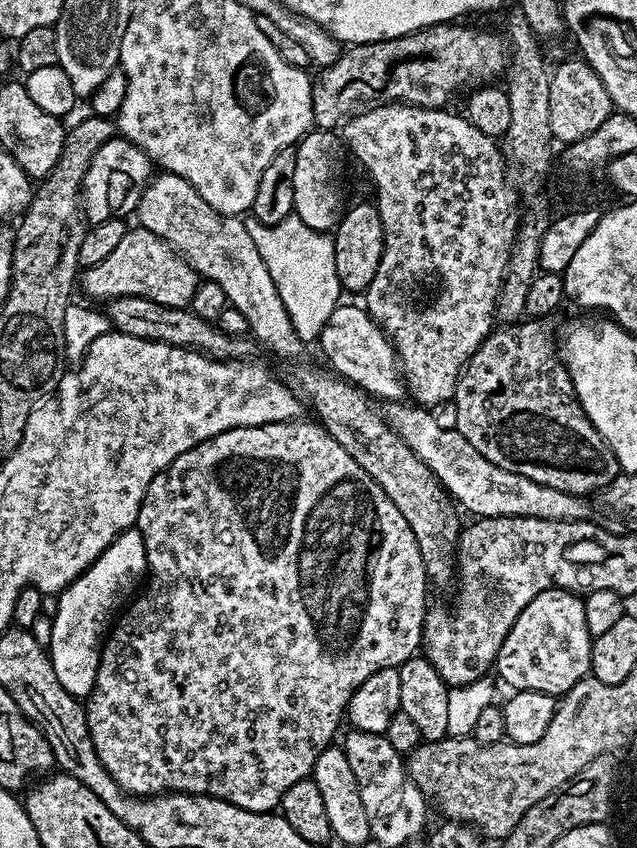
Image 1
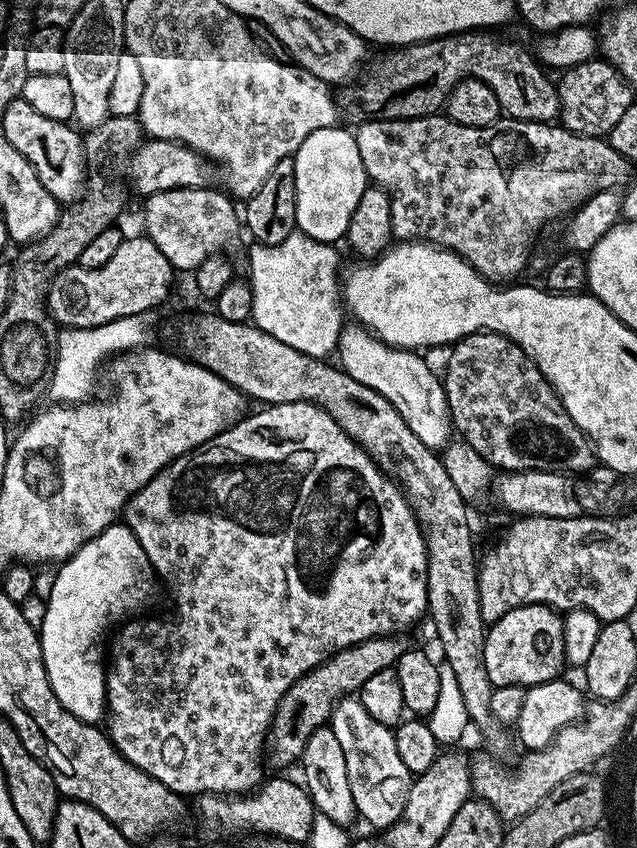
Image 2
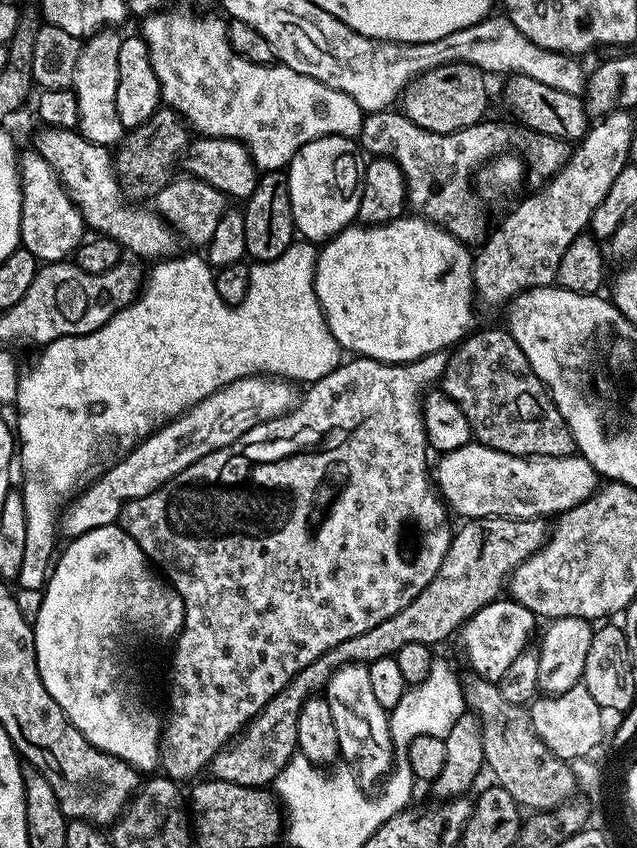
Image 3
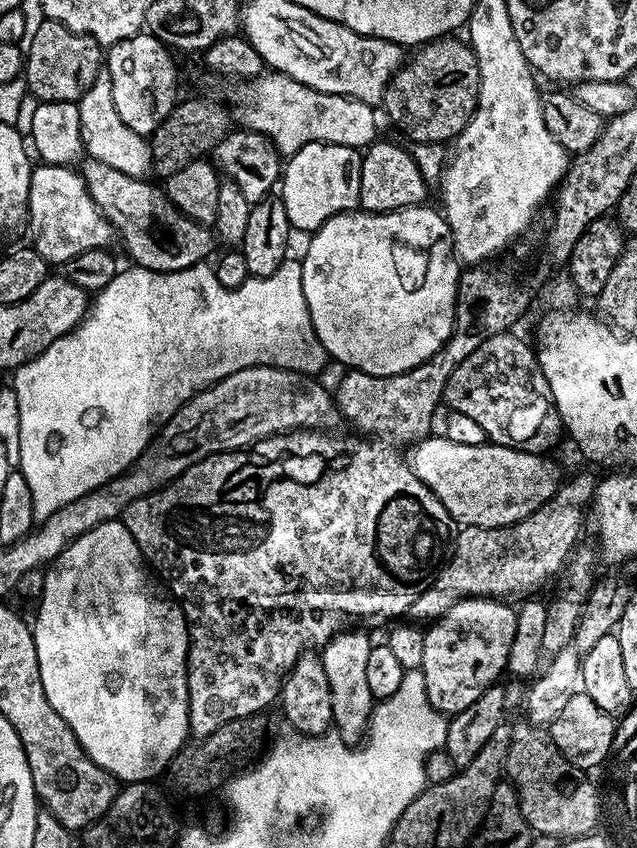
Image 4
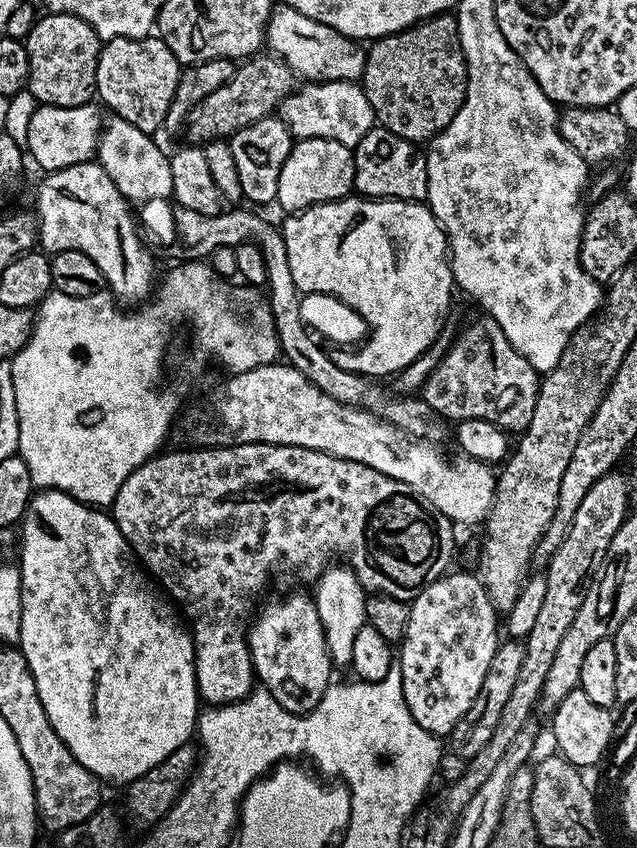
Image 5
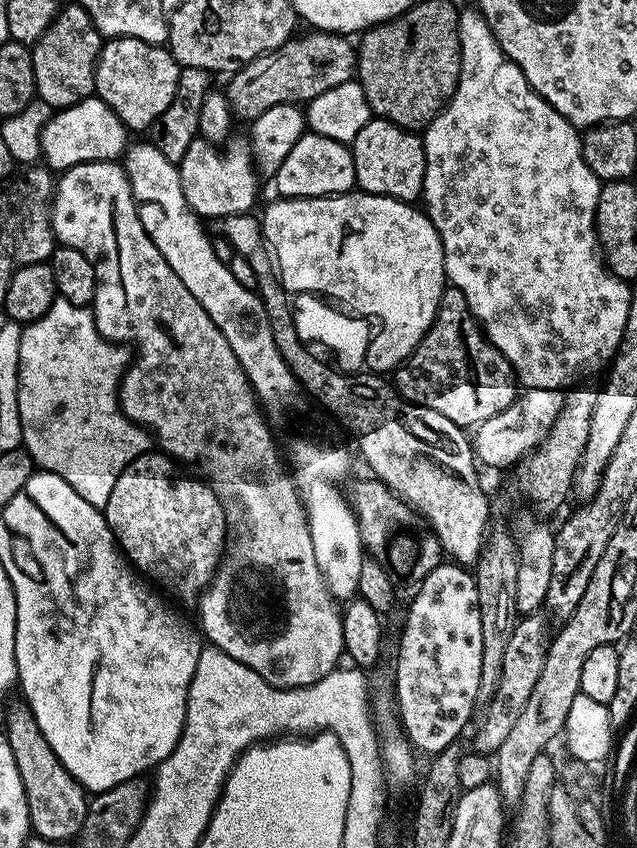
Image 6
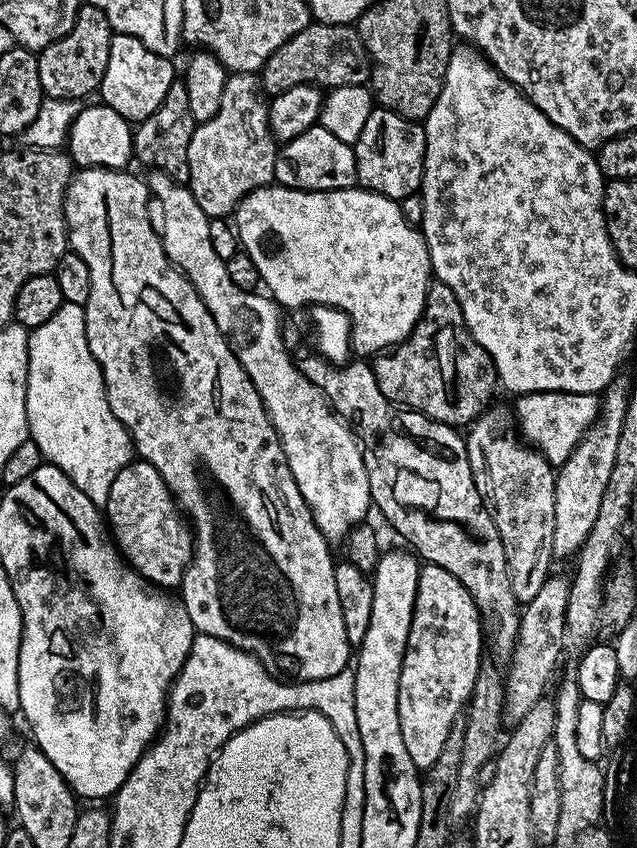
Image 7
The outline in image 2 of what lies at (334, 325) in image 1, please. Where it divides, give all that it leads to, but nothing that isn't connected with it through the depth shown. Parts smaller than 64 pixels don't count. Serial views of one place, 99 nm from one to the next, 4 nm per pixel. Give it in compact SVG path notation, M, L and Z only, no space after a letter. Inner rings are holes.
M352 322L340 330L339 356L338 364L344 369L345 374L354 378L354 382L362 382L362 386L382 394L382 398L386 398L386 402L390 402L394 410L402 414L402 422L406 422L406 426L414 430L414 435L420 441L426 442L426 446L434 450L443 450L448 447L454 436L454 423L448 408L448 395L444 393L444 381L437 373L436 376L432 373L431 366L420 357L423 355L419 351L395 348L394 345L387 344L384 340L372 335L367 328Z

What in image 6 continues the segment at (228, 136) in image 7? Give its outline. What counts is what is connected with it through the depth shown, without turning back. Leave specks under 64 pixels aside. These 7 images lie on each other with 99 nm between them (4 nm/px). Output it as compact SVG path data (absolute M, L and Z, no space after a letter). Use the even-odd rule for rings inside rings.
M198 138L190 142L178 167L182 194L186 194L186 202L196 211L197 216L214 221L221 220L223 216L253 211L252 207L256 204L258 173L256 165L252 162L252 150L247 139L232 138L220 147L209 140Z

